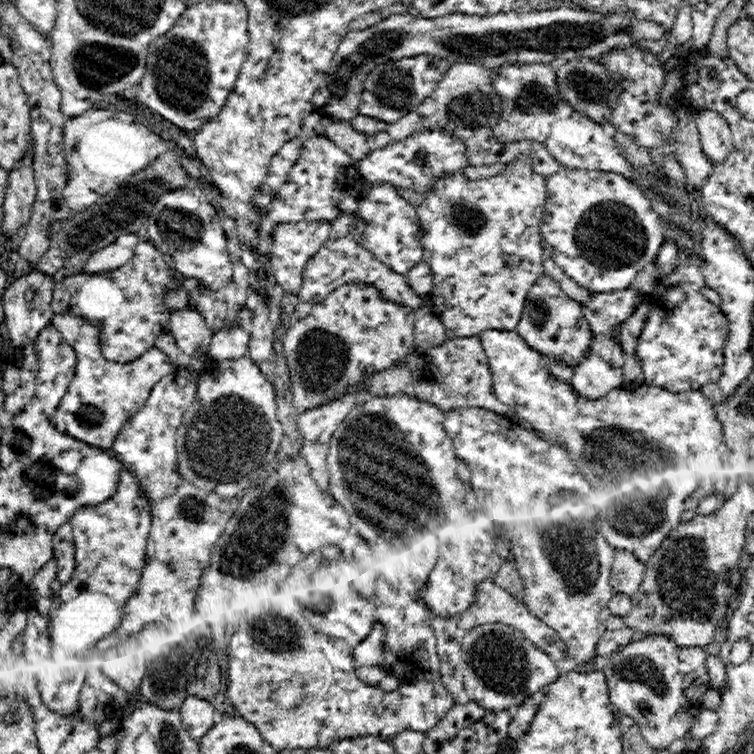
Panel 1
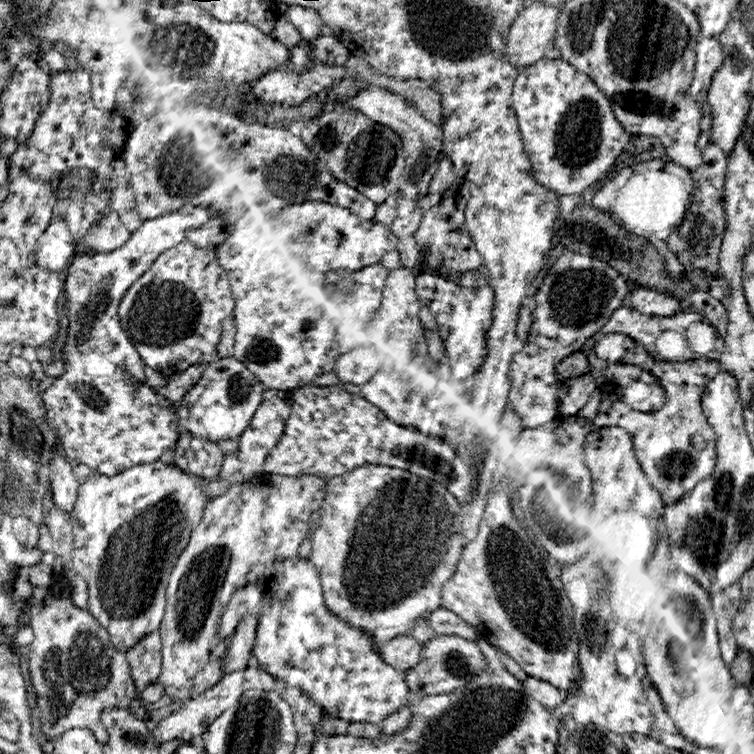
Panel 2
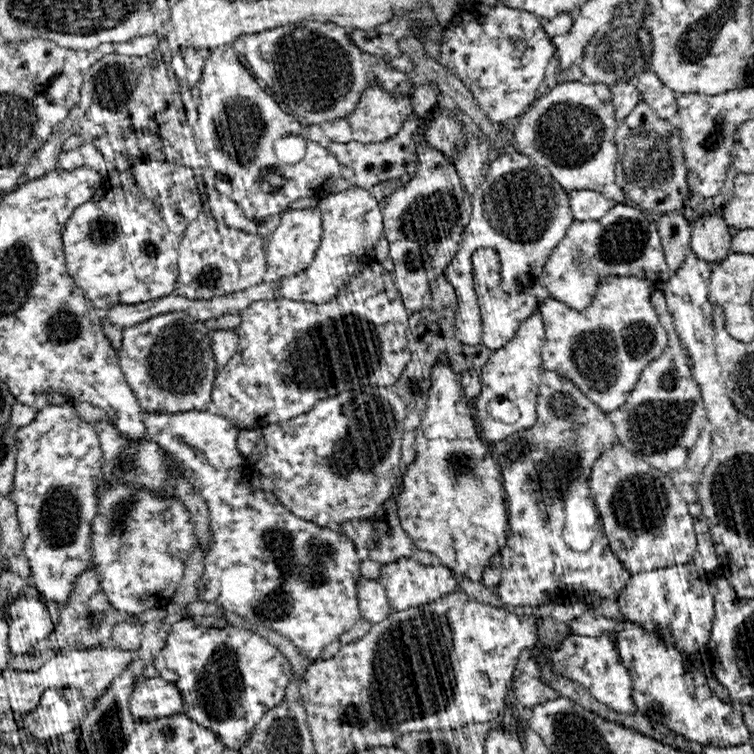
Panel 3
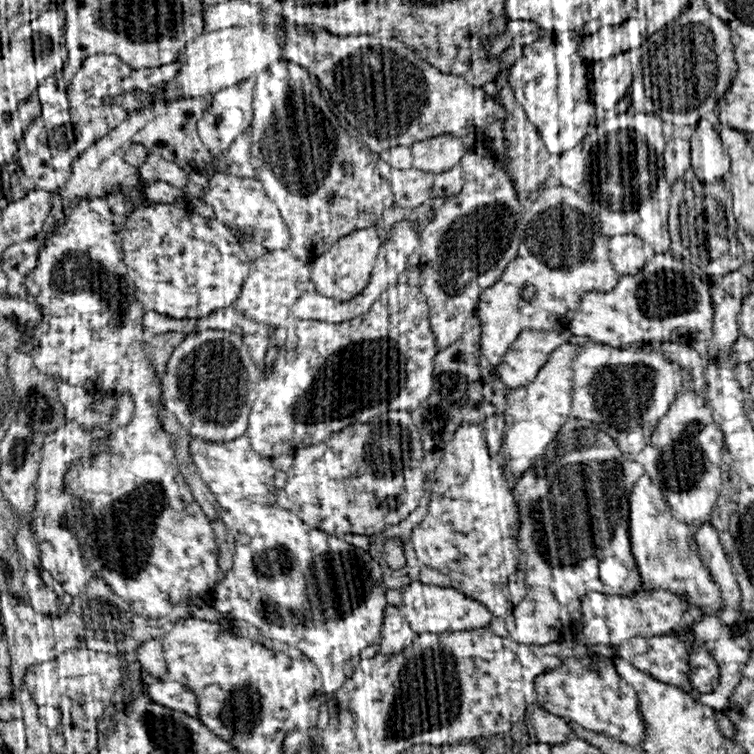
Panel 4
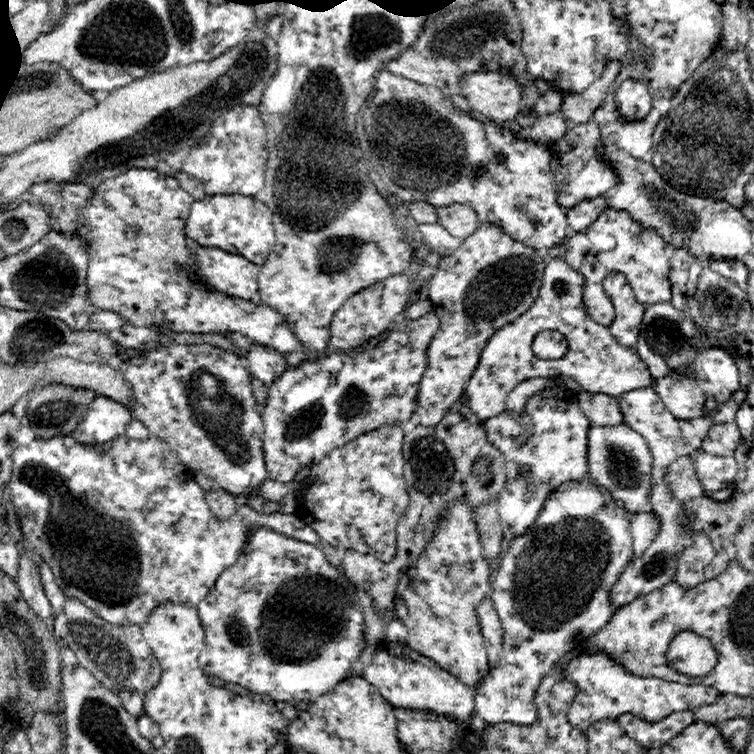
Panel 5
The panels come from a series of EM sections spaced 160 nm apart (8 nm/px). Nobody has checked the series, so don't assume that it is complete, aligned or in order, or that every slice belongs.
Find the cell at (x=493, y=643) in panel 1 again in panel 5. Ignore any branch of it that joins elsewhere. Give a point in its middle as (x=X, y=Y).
(x=215, y=738)

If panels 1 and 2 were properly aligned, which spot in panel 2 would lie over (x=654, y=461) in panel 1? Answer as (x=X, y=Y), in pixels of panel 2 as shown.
(x=139, y=531)

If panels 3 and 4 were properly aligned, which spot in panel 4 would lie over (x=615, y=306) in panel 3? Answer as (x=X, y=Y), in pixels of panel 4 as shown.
(x=652, y=356)

